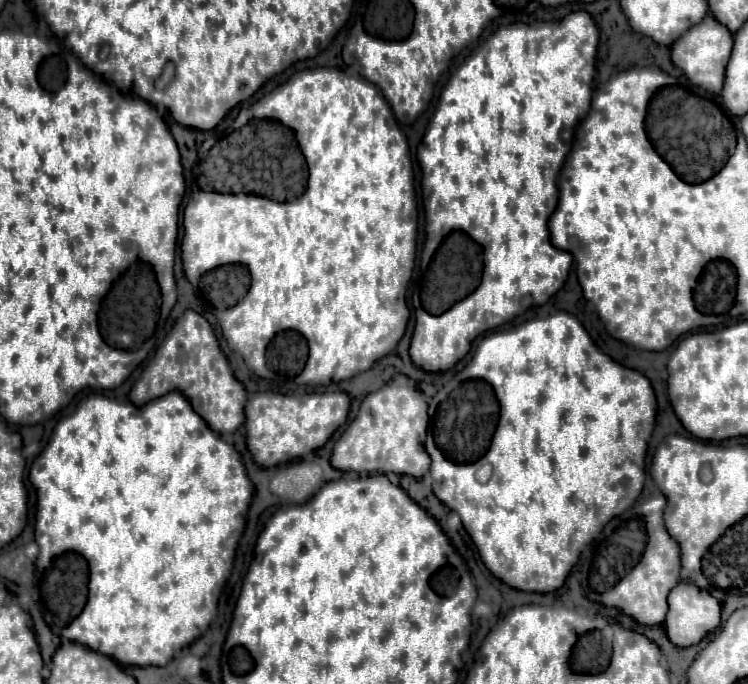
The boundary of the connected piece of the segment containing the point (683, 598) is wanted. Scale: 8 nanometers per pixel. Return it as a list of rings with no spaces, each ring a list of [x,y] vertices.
[[[680,583],[670,591],[668,607],[670,609],[664,621],[664,631],[676,647],[684,649],[684,647],[696,645],[704,639],[706,633],[710,633],[714,627],[720,625],[720,601],[714,599],[708,591],[700,591],[690,583]]]

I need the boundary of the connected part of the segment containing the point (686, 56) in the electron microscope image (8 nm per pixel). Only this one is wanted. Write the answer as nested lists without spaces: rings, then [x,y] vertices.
[[[708,13],[702,23],[690,27],[672,45],[672,63],[688,77],[688,81],[692,85],[696,85],[708,93],[720,93],[722,85],[724,85],[724,71],[726,71],[726,63],[730,59],[730,51],[732,51],[730,31]]]

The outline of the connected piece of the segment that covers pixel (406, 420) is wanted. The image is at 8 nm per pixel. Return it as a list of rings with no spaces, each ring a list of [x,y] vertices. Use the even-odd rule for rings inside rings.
[[[396,375],[386,387],[370,393],[358,411],[358,417],[350,423],[350,427],[336,441],[330,463],[334,469],[344,473],[396,473],[408,477],[424,477],[430,467],[430,457],[422,449],[422,441],[426,439],[428,413],[426,401],[416,387],[408,385],[410,381],[404,375]],[[428,465],[428,467],[426,467]]]

